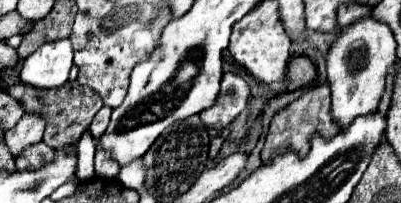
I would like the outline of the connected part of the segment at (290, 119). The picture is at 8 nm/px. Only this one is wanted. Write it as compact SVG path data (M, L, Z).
M322 84L316 86L308 92L304 92L298 100L290 102L286 108L282 108L280 112L276 112L272 116L270 122L270 132L266 136L266 144L262 148L262 162L268 162L270 156L278 150L284 150L286 144L290 144L290 148L294 148L300 156L304 156L310 148L310 138L314 134L320 134L322 138L332 138L340 132L338 124L334 124L332 116L330 116L330 86Z

